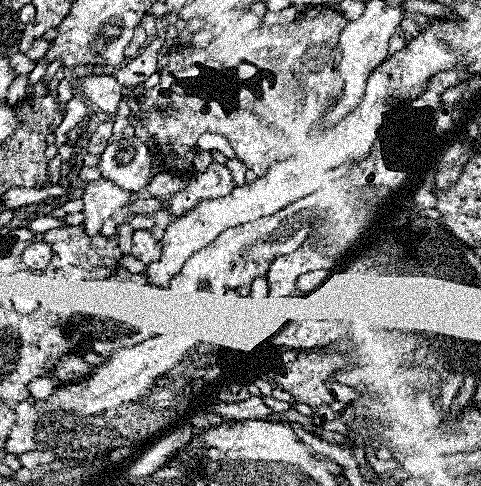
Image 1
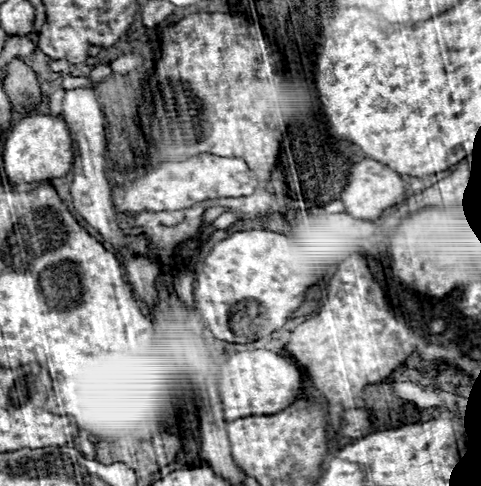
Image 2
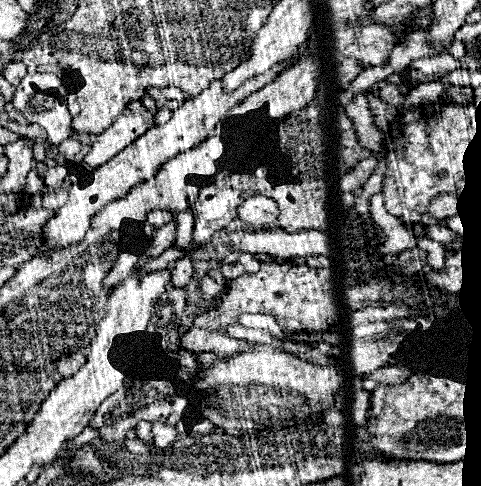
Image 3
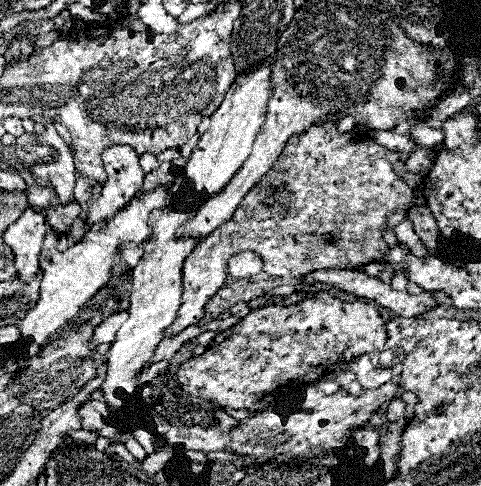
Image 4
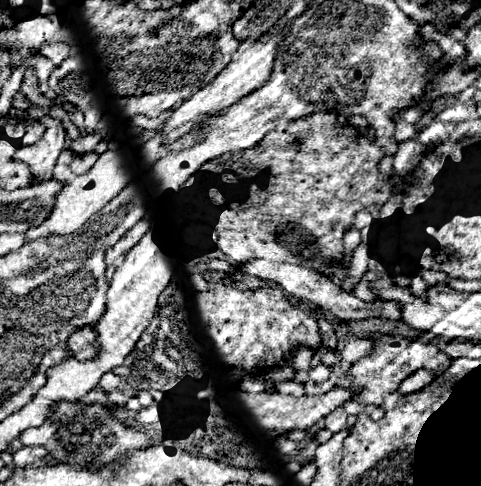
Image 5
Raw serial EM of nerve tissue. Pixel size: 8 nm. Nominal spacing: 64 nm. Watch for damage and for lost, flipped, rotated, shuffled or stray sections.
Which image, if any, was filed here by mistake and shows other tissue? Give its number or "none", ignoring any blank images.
2

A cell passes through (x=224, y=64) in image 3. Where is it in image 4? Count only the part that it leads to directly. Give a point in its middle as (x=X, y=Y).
(x=105, y=86)

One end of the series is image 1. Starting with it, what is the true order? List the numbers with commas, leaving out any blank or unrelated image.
1, 3, 5, 4

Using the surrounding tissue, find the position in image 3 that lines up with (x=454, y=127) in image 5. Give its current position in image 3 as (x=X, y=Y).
(x=431, y=87)

